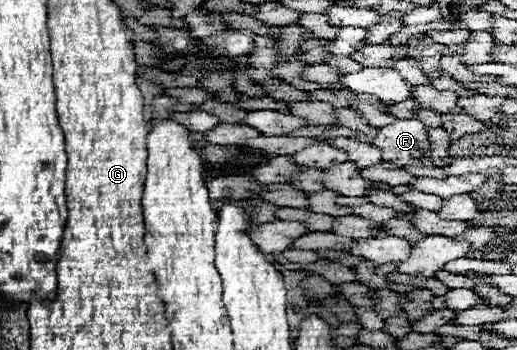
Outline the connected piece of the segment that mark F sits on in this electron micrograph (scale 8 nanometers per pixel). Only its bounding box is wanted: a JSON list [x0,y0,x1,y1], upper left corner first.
[373,120,431,166]

